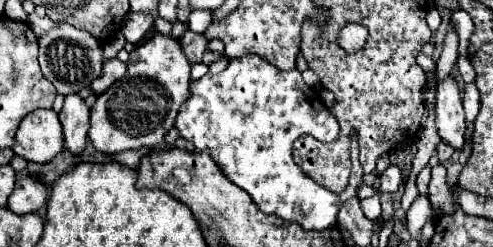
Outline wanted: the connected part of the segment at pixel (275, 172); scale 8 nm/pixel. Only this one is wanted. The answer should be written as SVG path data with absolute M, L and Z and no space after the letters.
M247 53L239 59L229 59L229 65L225 71L219 73L219 81L207 73L205 77L189 83L189 99L185 105L181 105L179 115L175 119L175 127L179 129L179 135L193 143L197 151L209 151L213 161L221 167L221 171L233 181L237 187L245 189L257 207L263 213L273 213L277 217L283 217L285 221L297 223L307 231L325 231L335 227L337 213L341 205L353 197L357 197L357 189L363 183L363 169L359 165L359 141L355 136L350 141L350 157L353 161L353 177L345 189L345 193L329 193L327 189L321 189L311 177L307 177L297 163L293 161L293 143L301 135L313 135L319 141L333 141L339 135L339 123L335 115L321 103L317 93L309 87L305 87L301 79L301 71L281 71L265 57L257 57L257 53Z

